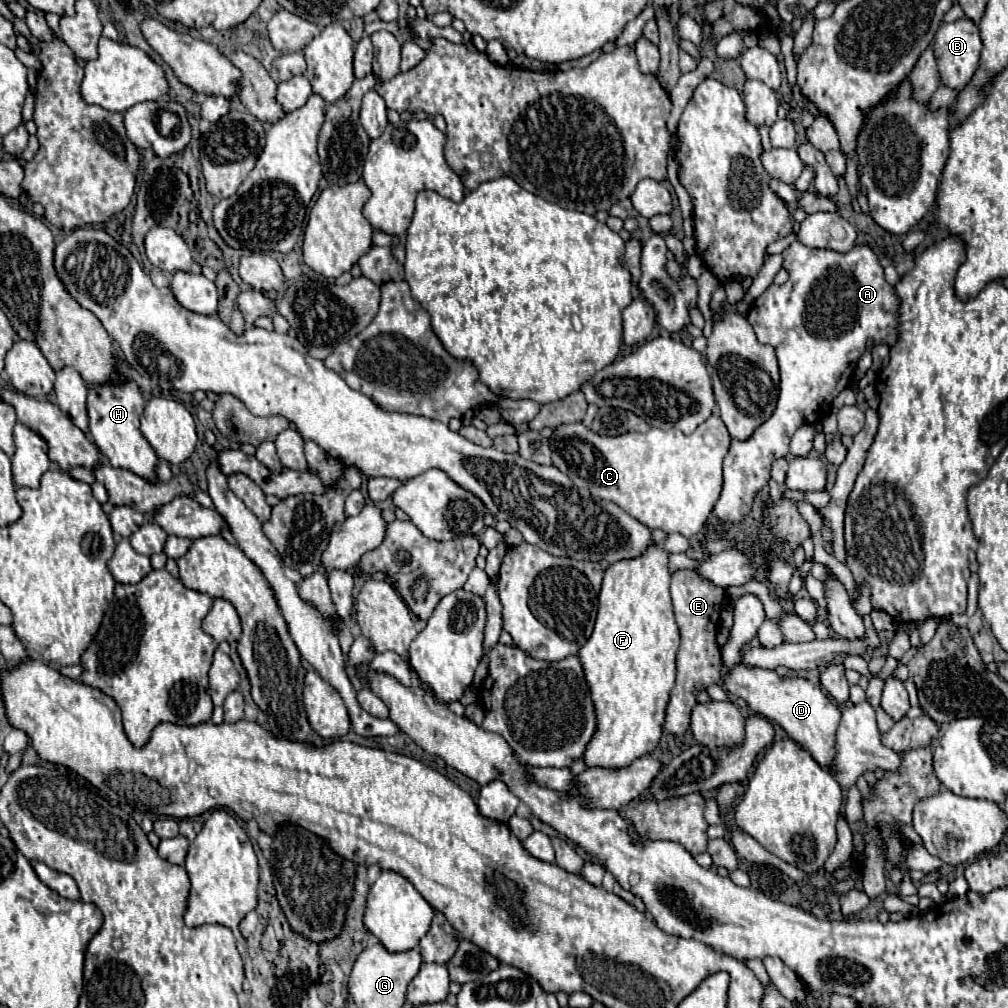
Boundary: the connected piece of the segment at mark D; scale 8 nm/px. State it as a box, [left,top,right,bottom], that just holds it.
[725,663,841,769]

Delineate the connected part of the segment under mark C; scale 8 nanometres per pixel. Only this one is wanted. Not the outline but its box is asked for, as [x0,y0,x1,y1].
[549,411,731,537]

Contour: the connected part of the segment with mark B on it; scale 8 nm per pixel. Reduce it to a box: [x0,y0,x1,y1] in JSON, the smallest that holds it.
[933,17,979,89]

